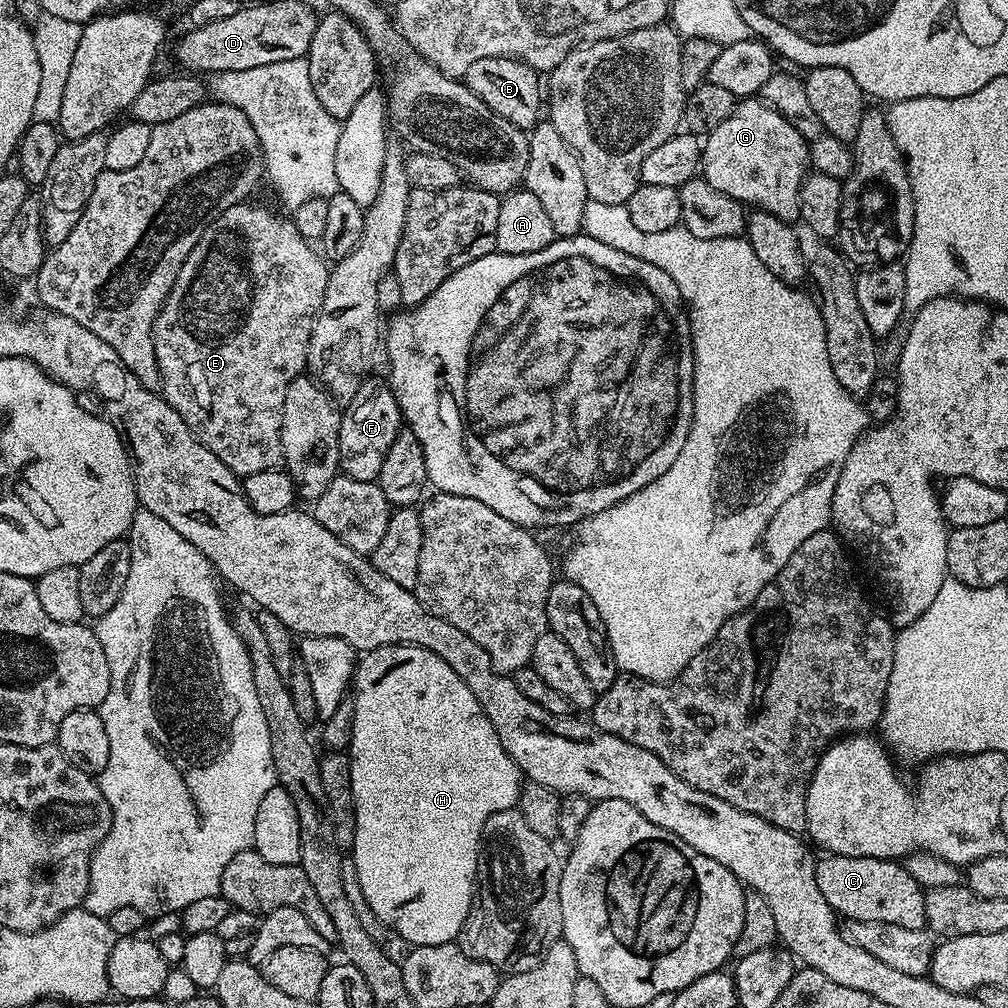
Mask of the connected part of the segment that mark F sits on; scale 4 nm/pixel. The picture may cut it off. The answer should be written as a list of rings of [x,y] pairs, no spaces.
[[[365,379],[358,394],[347,401],[340,417],[340,472],[359,480],[376,480],[382,470],[382,462],[386,462],[386,454],[390,454],[390,446],[394,446],[394,438],[401,430],[400,407],[391,387],[385,381],[383,384],[380,380]]]

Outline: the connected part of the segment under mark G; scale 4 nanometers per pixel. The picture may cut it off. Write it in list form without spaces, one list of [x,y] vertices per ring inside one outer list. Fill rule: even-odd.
[[[760,98],[741,99],[730,118],[726,118],[726,122],[721,122],[719,126],[714,126],[702,144],[702,179],[710,182],[714,190],[722,190],[722,194],[734,198],[749,209],[769,212],[789,222],[800,220],[800,187],[809,171],[809,141],[798,134],[798,130],[794,130],[794,126],[790,126],[790,122],[786,122],[778,110]]]

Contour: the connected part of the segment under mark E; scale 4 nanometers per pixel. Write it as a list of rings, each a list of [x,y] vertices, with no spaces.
[[[252,202],[235,204],[226,209],[218,218],[214,218],[206,225],[202,238],[198,238],[198,246],[194,246],[194,250],[190,250],[190,254],[186,258],[186,262],[182,262],[182,270],[178,270],[178,278],[174,282],[174,286],[170,290],[170,294],[166,298],[166,302],[160,308],[160,313],[156,315],[156,321],[152,327],[152,337],[154,338],[154,352],[158,358],[158,368],[162,374],[162,382],[160,383],[164,400],[176,413],[182,418],[182,422],[186,422],[186,426],[193,434],[202,442],[202,446],[206,446],[206,450],[214,453],[219,460],[227,466],[237,476],[243,478],[250,474],[258,474],[258,470],[270,470],[271,468],[281,467],[284,463],[284,451],[282,450],[282,406],[286,402],[286,390],[290,386],[290,382],[294,382],[296,376],[301,375],[305,371],[308,362],[308,347],[310,346],[310,334],[314,330],[314,322],[316,316],[320,313],[320,307],[324,301],[326,294],[326,286],[328,285],[329,265],[326,263],[325,257],[319,251],[315,252],[313,245],[302,238],[302,234],[298,234],[298,226],[295,219],[279,216],[276,212],[271,212],[268,208],[255,208]]]

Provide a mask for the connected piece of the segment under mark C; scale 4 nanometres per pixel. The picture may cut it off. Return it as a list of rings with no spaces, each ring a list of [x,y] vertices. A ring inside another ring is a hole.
[[[821,855],[816,862],[818,890],[830,902],[837,917],[845,921],[882,922],[906,926],[906,930],[921,930],[927,925],[925,888],[908,873],[903,863],[882,858]]]

